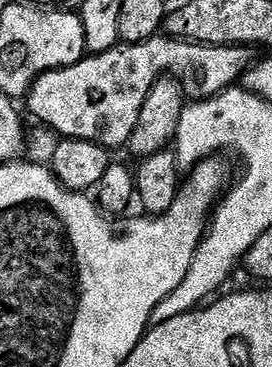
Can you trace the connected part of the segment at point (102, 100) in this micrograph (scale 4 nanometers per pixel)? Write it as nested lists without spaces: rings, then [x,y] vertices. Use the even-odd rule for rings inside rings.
[[[156,36],[144,42],[120,44],[109,52],[84,56],[77,64],[42,74],[27,93],[25,105],[37,121],[44,122],[51,130],[56,130],[60,139],[76,138],[95,142],[104,148],[112,148],[111,146],[123,148],[130,140],[133,128],[137,128],[137,116],[141,116],[145,96],[149,96],[153,84],[157,84],[159,78],[164,76],[174,78],[191,102],[204,102],[207,98],[232,89],[246,75],[253,65],[251,53],[253,53],[252,47],[247,44],[208,46],[170,36]]]

